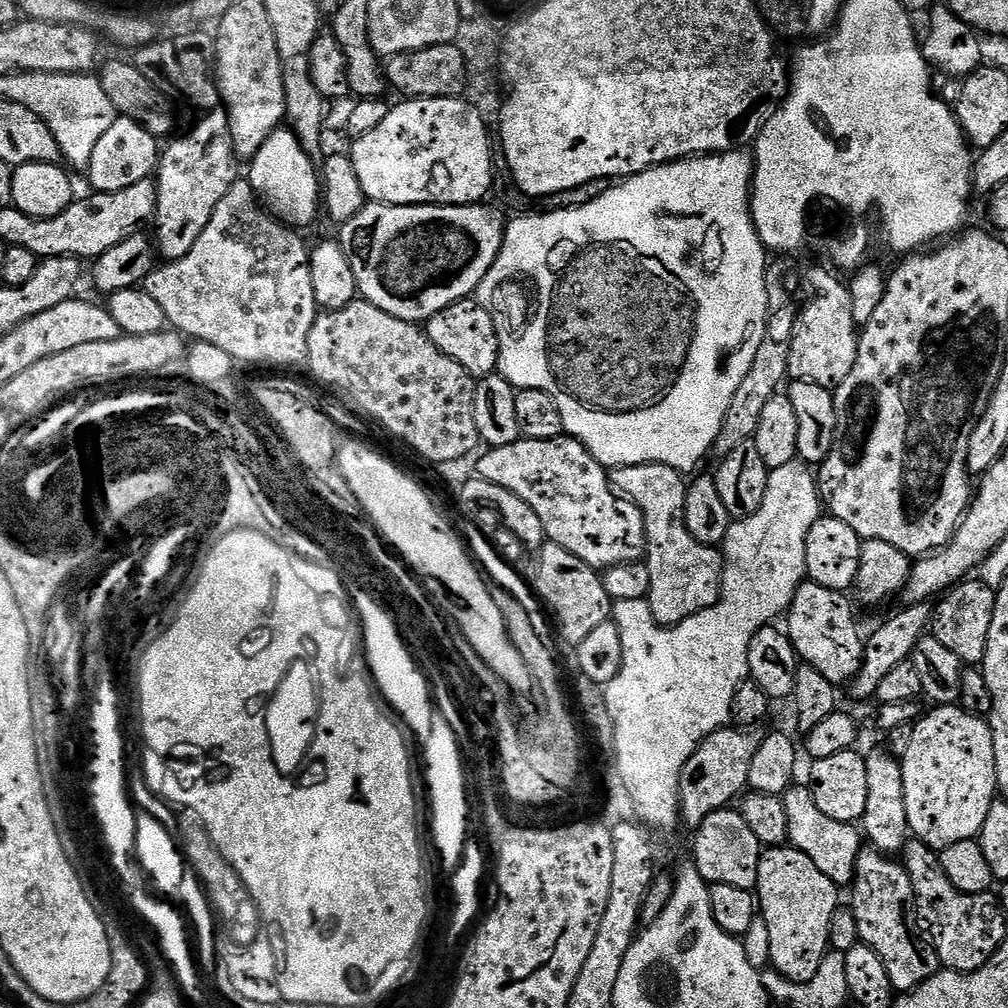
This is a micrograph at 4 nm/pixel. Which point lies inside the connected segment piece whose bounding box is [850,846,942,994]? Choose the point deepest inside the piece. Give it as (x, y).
(883, 904)

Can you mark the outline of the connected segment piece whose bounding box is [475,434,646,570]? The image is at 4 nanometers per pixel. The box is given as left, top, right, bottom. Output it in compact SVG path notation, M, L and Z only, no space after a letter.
M567 434L553 440L521 438L510 442L510 446L498 446L481 451L475 460L475 475L479 479L494 482L494 486L502 486L502 490L508 490L511 494L522 498L526 506L530 506L534 514L538 514L547 539L570 550L570 554L582 558L582 562L586 562L591 568L597 570L613 568L619 564L640 560L645 555L644 519L638 506L617 495L612 486L609 469L598 463L579 440L573 440Z

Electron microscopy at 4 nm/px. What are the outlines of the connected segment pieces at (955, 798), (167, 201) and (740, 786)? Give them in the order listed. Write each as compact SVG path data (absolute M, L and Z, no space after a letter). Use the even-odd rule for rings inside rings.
M936 706L933 712L921 715L913 730L911 745L902 758L902 786L906 790L906 818L909 833L929 848L943 850L954 842L979 837L982 822L990 814L990 806L998 798L996 763L992 729L987 719L972 716L959 706Z
M217 110L199 118L201 120L185 136L177 135L163 145L154 173L154 247L164 262L181 260L194 250L194 242L198 242L198 238L202 238L202 230L210 226L210 218L214 218L214 210L218 210L218 202L226 198L230 186L234 186L238 179L238 157L232 145L227 111Z
M725 726L702 741L680 771L680 819L683 827L689 830L699 828L706 817L720 808L729 807L732 799L748 788L750 762L754 754L758 754L758 746L765 735L765 729L760 726L751 730Z

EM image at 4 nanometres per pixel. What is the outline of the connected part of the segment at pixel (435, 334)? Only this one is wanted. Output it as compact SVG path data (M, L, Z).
M475 298L459 300L446 306L446 310L438 310L438 314L434 314L427 320L426 331L430 342L434 342L434 346L438 346L438 350L442 350L442 354L446 354L446 358L454 358L454 362L458 362L458 366L463 366L471 376L477 378L490 376L499 369L500 339L498 330L494 330L494 318L490 318L490 310L486 310L479 300Z

